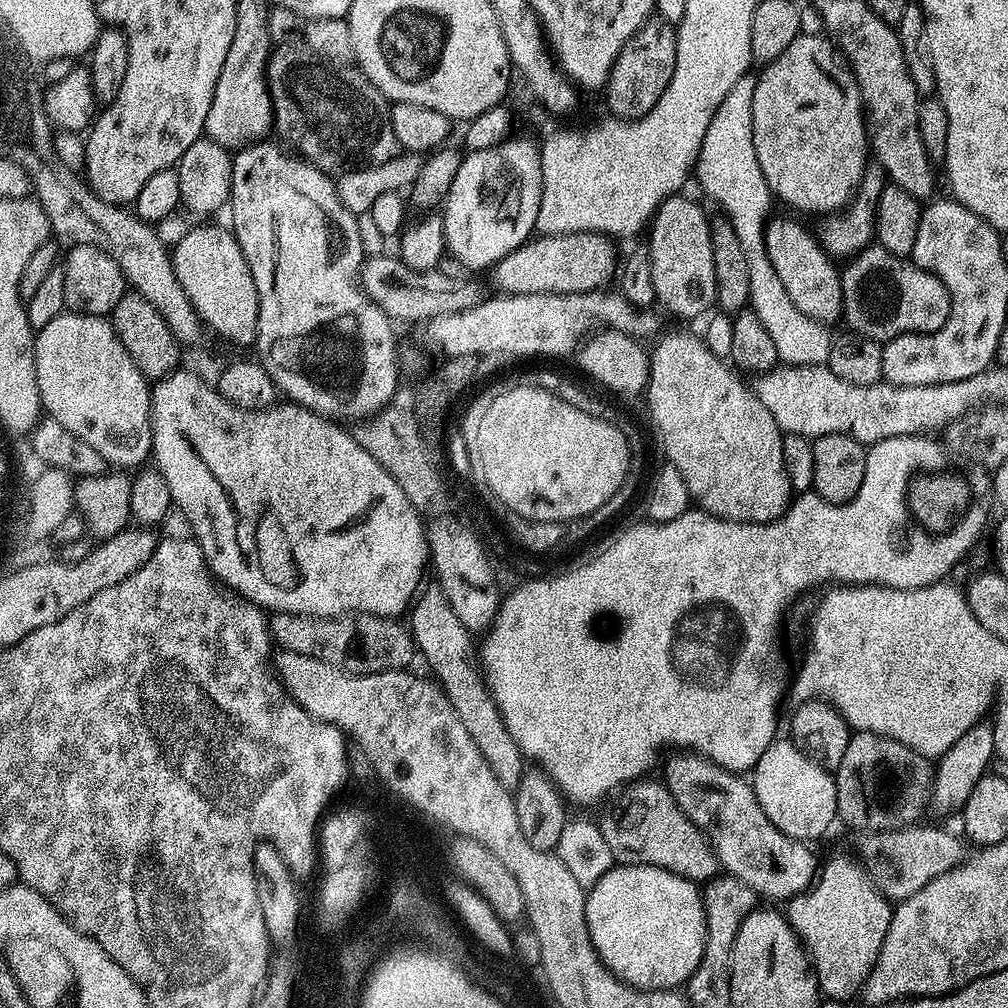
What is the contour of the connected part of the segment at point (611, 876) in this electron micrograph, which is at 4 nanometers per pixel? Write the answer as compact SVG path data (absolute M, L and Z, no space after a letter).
M616 864L598 878L596 885L587 889L584 901L586 902L586 926L590 930L592 945L595 946L602 962L619 980L626 981L634 988L671 988L676 990L687 985L688 979L694 974L694 970L698 970L698 962L702 962L702 954L706 950L706 910L704 909L704 897L701 889L693 881L682 878L678 874L670 874L666 870L654 866Z

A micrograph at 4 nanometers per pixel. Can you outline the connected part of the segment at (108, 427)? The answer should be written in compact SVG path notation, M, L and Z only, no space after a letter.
M66 310L58 318L54 318L54 322L49 322L45 328L39 329L35 333L36 337L36 377L38 378L38 394L40 395L41 409L51 419L57 420L63 428L70 430L70 434L74 434L74 438L82 438L82 442L86 442L86 446L94 446L94 450L98 450L98 454L102 454L102 458L109 466L115 466L120 470L135 469L137 466L143 465L144 459L149 459L152 451L152 394L150 391L150 381L147 376L142 374L142 370L138 370L138 366L134 366L134 358L130 358L130 354L126 354L126 346L122 346L122 342L118 338L118 334L112 328L111 319L105 318L103 315L84 315L81 312Z

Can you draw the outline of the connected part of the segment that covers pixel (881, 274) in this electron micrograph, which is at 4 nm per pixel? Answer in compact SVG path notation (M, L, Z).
M873 243L863 248L843 265L840 273L842 282L842 298L844 299L843 323L848 323L853 333L865 336L877 342L887 342L905 336L911 332L937 332L946 326L946 318L950 318L952 299L946 286L932 272L913 264L911 259L890 254L880 244Z

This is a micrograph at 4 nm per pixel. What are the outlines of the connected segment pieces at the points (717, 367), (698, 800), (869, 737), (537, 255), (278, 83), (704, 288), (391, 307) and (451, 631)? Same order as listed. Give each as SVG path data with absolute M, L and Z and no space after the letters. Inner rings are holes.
M666 332L650 348L650 378L646 397L648 416L660 435L660 444L668 455L667 463L682 474L689 497L695 503L697 500L700 503L697 505L710 515L743 524L765 524L777 520L788 511L794 493L782 462L785 433L780 431L778 422L774 422L774 414L762 406L755 391L749 385L747 388L725 361L710 354L697 333L695 336L692 332Z
M687 750L669 755L663 768L662 783L670 790L674 802L678 802L682 814L708 839L727 875L746 882L757 897L765 896L768 902L787 902L816 883L818 860L816 864L815 854L808 849L811 847L805 841L782 834L762 814L752 785L743 775L728 772L713 760Z
M853 731L848 738L846 754L834 769L836 777L836 814L852 828L865 832L889 832L895 828L906 828L917 823L916 820L929 807L932 799L933 765L929 757L912 752L902 742L886 738L873 732Z
M579 232L557 236L537 235L518 250L506 254L492 265L490 275L501 293L514 294L574 294L599 292L608 279L618 272L617 245L602 232Z
M280 46L268 58L267 87L272 97L275 127L278 130L280 127L281 134L293 144L291 147L320 171L343 174L353 168L373 168L401 155L398 138L394 138L390 101L371 84L359 67L333 66L303 50Z
M684 195L668 196L660 203L646 232L646 247L657 301L676 316L703 317L716 303L710 216Z
M388 255L367 257L360 269L360 282L367 296L394 322L427 322L435 317L473 308L483 299L484 293L476 282L454 278L438 268L412 271L399 257Z
M425 587L417 595L410 609L410 631L415 647L419 655L421 652L425 662L432 667L431 675L443 688L458 718L462 718L462 726L466 726L470 738L474 738L474 744L482 750L498 782L502 782L504 788L514 790L524 773L526 758L520 753L514 738L510 738L510 730L506 730L506 722L488 693L488 685L484 683L484 673L478 663L478 648L477 645L476 648L472 645L473 633L468 632L462 622L458 622L458 614L450 610L439 587L431 587Z

